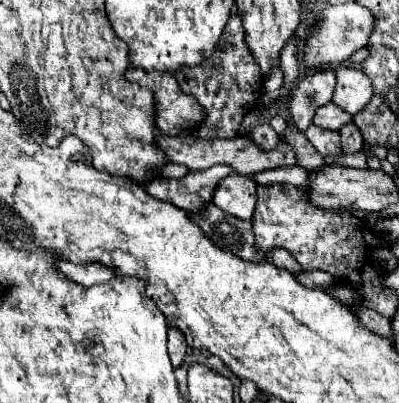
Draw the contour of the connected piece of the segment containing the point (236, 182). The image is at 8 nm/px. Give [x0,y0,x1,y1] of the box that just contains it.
[213,172,257,220]

